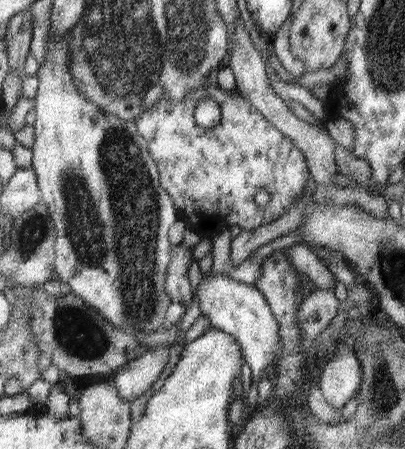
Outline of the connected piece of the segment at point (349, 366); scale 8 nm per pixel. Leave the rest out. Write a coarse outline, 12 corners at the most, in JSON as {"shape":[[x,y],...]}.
{"shape":[[342,344],[319,379],[332,407],[354,399],[362,387],[362,364]]}

